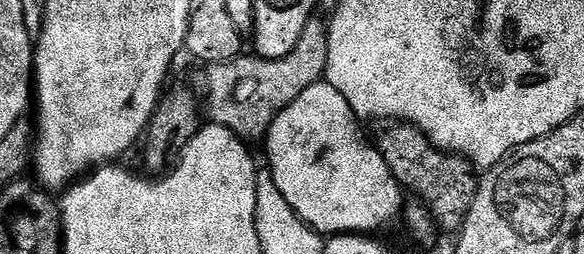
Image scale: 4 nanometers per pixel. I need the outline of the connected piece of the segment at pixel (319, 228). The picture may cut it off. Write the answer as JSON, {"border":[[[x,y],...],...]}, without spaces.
{"border":[[[320,81],[303,96],[291,100],[279,116],[271,124],[268,134],[263,139],[265,154],[269,157],[267,168],[273,174],[275,188],[291,204],[294,214],[302,218],[306,224],[312,226],[322,236],[334,234],[364,234],[372,235],[373,230],[381,230],[388,222],[397,218],[401,210],[401,194],[403,187],[397,181],[387,160],[383,160],[381,151],[372,141],[365,139],[361,131],[362,123],[357,113],[347,104],[343,92],[335,88],[330,82]]]}

